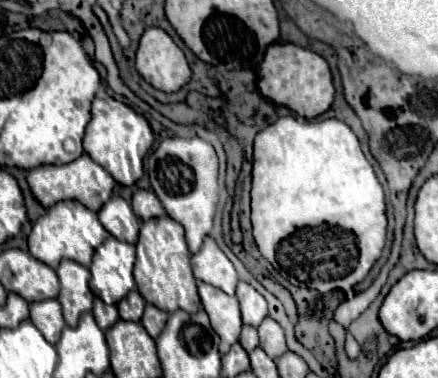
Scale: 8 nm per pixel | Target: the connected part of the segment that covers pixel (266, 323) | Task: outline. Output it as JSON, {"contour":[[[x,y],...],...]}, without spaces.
{"contour":[[[264,318],[262,324],[258,326],[258,336],[260,336],[260,348],[270,356],[270,358],[280,358],[284,352],[288,352],[286,348],[286,340],[284,340],[284,330],[280,328],[280,324],[272,318]]]}

